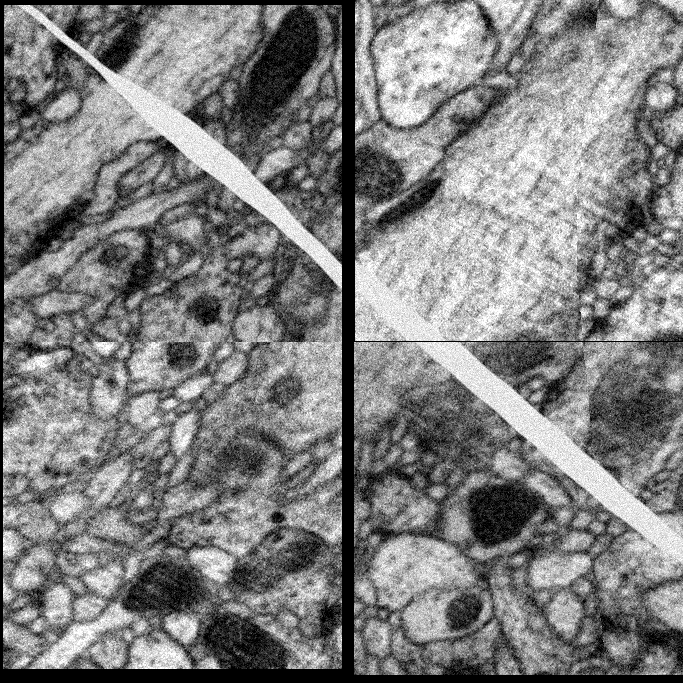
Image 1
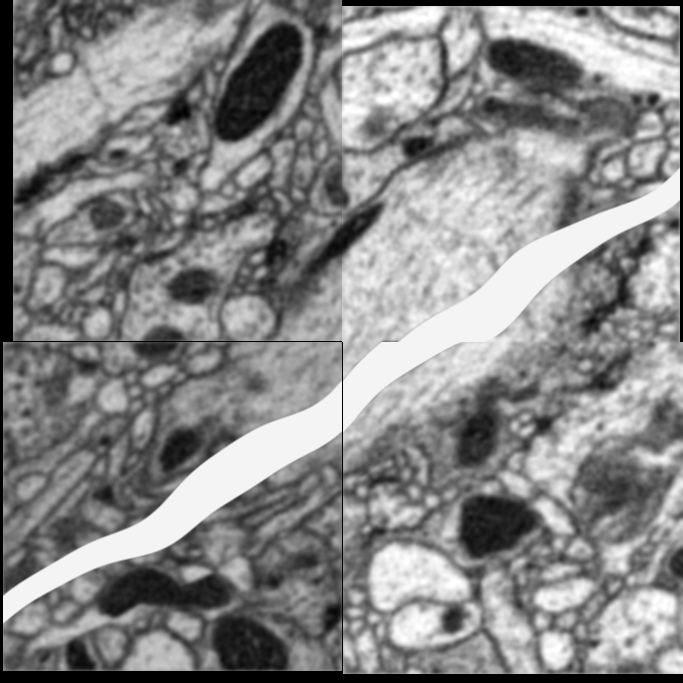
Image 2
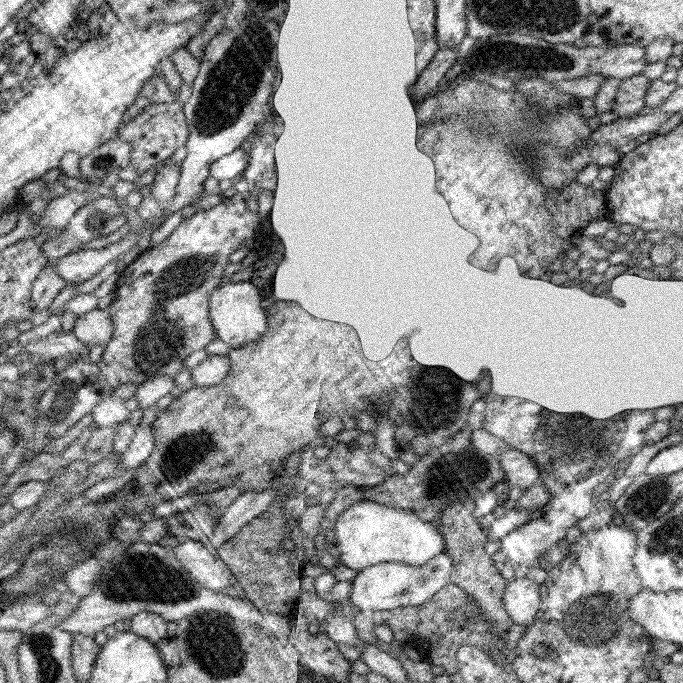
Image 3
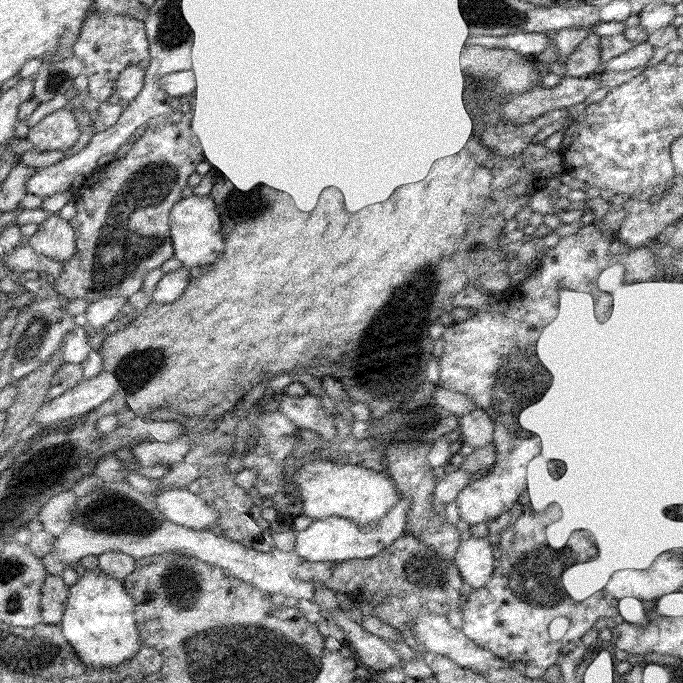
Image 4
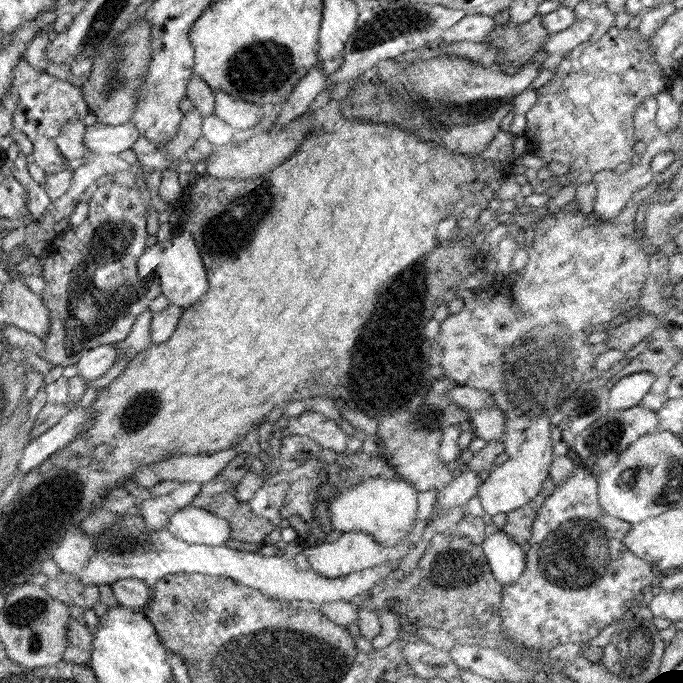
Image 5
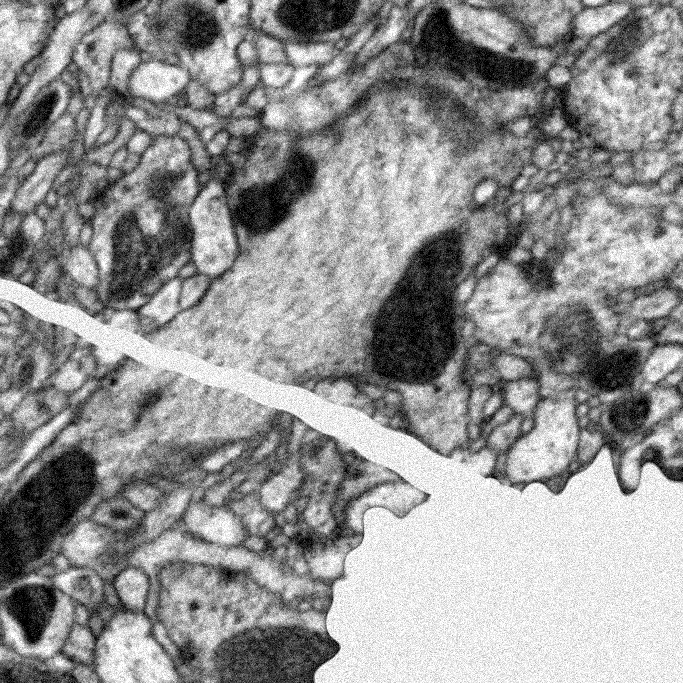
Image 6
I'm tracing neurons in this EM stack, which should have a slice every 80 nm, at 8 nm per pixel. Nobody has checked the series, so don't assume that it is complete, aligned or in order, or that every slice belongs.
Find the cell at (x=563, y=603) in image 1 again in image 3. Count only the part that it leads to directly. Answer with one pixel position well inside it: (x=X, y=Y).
(x=523, y=599)

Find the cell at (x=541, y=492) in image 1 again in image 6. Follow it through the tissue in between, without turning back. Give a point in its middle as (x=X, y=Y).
(x=523, y=394)

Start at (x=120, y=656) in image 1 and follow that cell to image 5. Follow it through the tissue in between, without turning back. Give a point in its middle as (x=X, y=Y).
(x=79, y=652)

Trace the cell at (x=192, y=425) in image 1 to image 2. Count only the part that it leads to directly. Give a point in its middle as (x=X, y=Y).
(x=143, y=428)

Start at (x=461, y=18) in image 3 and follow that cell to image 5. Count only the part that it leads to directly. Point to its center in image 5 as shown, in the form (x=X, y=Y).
(x=340, y=15)

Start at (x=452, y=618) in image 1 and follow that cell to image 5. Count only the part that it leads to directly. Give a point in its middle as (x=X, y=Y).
(x=354, y=552)

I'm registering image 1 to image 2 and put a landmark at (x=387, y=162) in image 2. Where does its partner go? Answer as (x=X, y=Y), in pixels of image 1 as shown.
(x=435, y=143)

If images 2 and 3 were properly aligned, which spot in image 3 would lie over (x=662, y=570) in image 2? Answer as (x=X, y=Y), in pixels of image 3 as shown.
(x=621, y=507)

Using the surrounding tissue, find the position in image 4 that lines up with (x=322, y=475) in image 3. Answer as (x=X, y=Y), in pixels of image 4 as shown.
(x=276, y=424)

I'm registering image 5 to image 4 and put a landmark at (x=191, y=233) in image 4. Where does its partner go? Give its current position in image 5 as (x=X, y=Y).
(x=174, y=267)

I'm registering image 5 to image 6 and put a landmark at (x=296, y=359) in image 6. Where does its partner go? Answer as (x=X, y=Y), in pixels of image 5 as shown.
(x=271, y=391)

